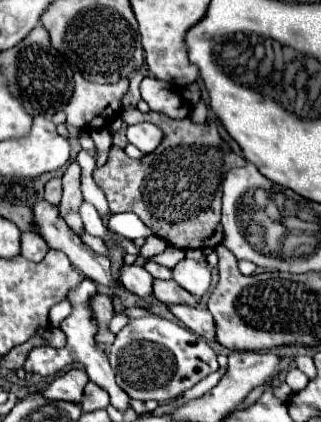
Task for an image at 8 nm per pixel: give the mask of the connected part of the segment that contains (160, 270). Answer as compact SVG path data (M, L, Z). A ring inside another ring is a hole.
M154 260L144 262L144 268L146 268L154 278L160 278L160 280L172 280L172 270L170 270L170 268L166 268L166 266L156 264Z

